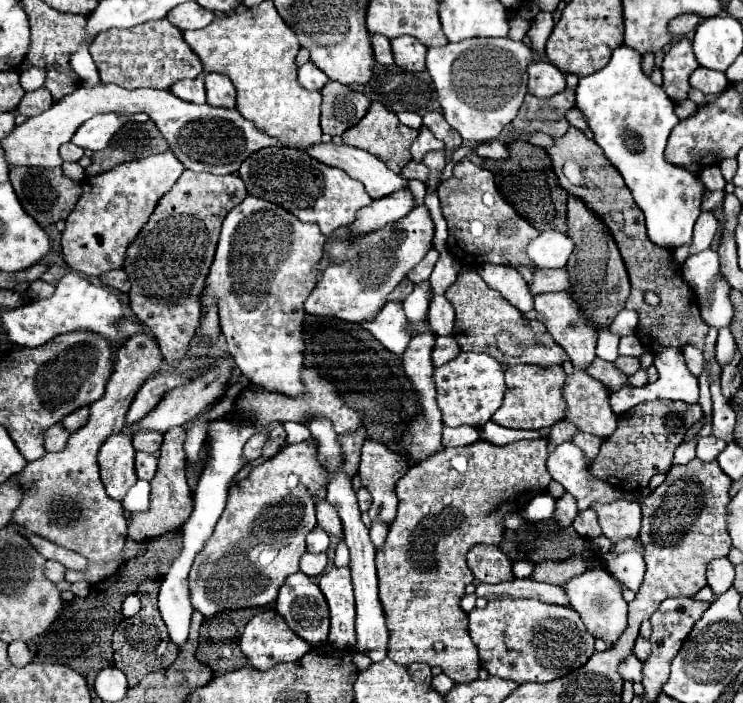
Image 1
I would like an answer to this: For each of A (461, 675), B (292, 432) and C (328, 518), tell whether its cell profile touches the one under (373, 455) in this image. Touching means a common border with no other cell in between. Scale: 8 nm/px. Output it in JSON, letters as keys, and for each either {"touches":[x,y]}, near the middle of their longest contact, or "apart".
{"A":{"touches":[396,494]},"B":"apart","C":"apart"}

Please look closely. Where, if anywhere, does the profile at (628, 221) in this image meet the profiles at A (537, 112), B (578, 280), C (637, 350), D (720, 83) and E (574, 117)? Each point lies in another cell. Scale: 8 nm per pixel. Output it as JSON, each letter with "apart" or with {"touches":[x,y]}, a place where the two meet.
{"A":{"touches":[563,134]},"B":{"touches":[613,239]},"C":{"touches":[640,341]},"D":"apart","E":{"touches":[576,127]}}

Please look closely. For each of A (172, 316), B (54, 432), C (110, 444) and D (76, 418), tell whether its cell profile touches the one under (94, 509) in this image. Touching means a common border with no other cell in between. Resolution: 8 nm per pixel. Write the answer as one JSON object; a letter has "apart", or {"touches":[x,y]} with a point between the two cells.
{"A":{"touches":[156,342]},"B":{"touches":[62,449]},"C":{"touches":[99,466]},"D":{"touches":[85,424]}}

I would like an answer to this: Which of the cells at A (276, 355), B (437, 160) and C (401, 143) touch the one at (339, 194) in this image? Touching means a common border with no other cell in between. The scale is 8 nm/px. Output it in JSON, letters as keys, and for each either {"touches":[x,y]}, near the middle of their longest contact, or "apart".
{"A":{"touches":[289,213]},"B":"apart","C":"apart"}

